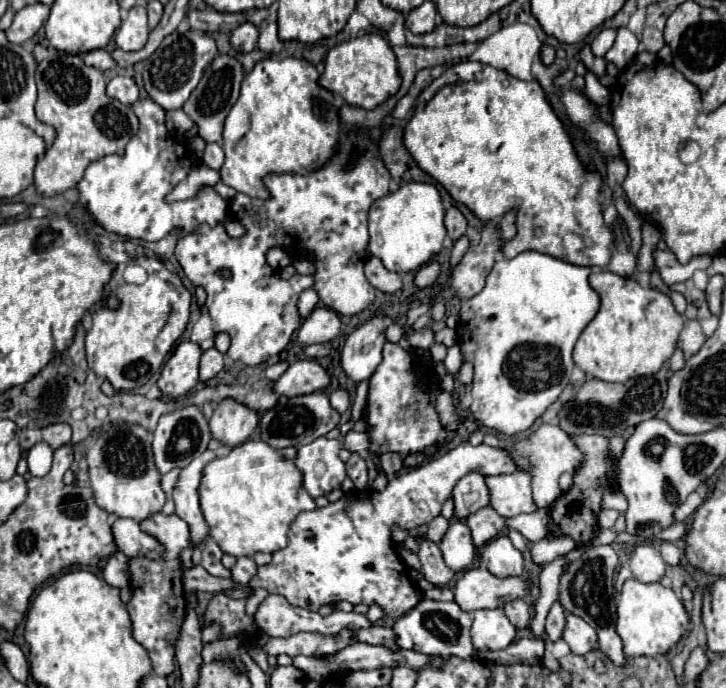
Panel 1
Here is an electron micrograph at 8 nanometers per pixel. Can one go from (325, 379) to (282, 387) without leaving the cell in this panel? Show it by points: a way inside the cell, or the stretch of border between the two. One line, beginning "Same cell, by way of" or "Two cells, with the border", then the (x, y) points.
Same cell, by way of (292, 374)

